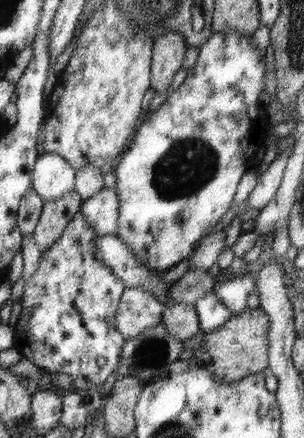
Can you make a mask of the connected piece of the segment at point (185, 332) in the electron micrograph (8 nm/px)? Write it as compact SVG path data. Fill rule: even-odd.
M186 303L169 304L165 307L162 324L166 332L177 340L192 340L200 334L198 312L194 305Z

